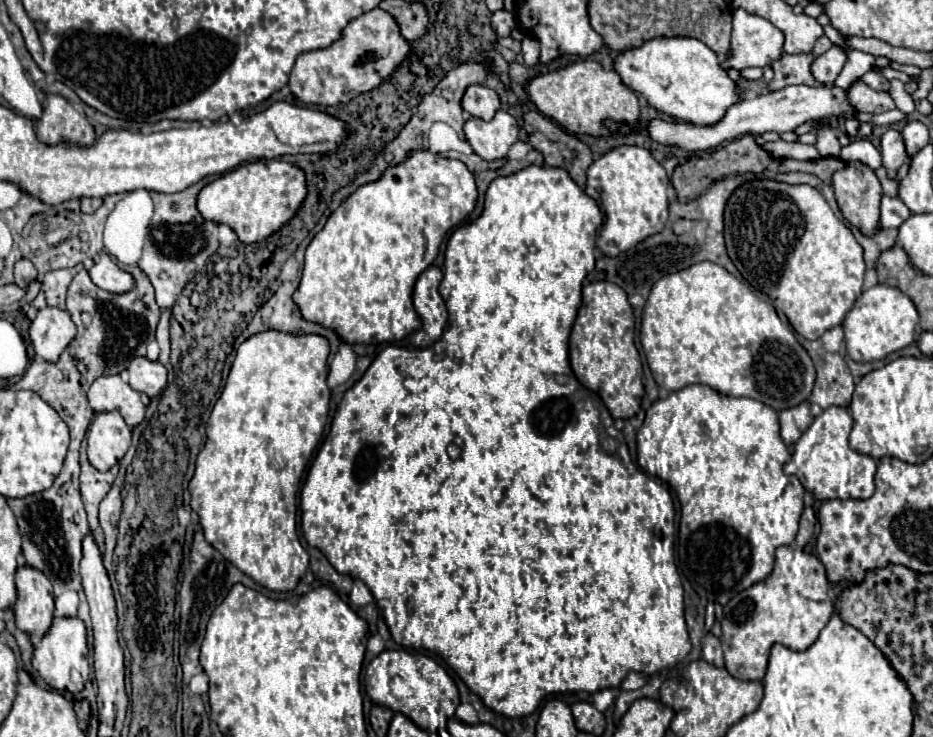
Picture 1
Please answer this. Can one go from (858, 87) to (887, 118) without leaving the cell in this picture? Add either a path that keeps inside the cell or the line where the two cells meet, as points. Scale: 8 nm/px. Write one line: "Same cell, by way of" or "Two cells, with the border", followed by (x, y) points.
Two cells, with the border (858, 111), (871, 114), (881, 114), (893, 110), (896, 107)

